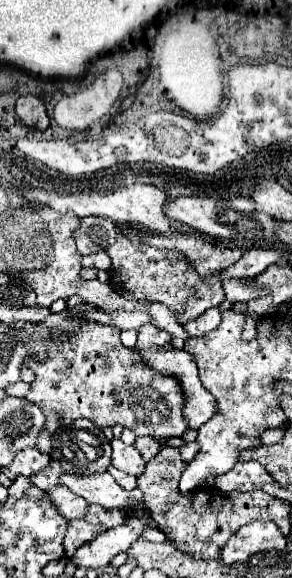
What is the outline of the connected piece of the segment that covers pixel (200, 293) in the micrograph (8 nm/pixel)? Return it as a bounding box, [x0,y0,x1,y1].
[106,226,226,324]

